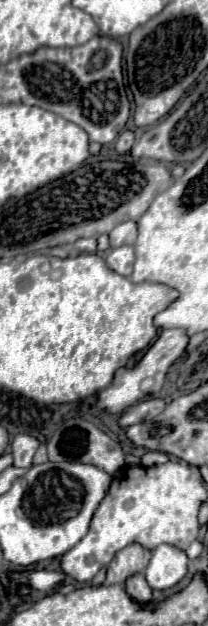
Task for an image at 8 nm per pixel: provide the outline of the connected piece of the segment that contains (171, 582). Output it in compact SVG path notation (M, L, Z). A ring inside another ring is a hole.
M158 545L152 553L152 559L144 571L146 581L152 589L170 589L186 575L188 555L174 545Z

